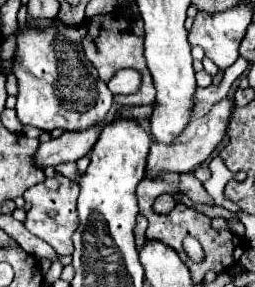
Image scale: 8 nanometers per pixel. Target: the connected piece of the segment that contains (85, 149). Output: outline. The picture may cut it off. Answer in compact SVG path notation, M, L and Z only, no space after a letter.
M103 120L91 128L77 130L77 132L65 132L61 138L41 142L37 150L37 164L41 168L45 166L57 166L61 162L75 162L91 152L95 146L101 130L109 124L109 120Z

